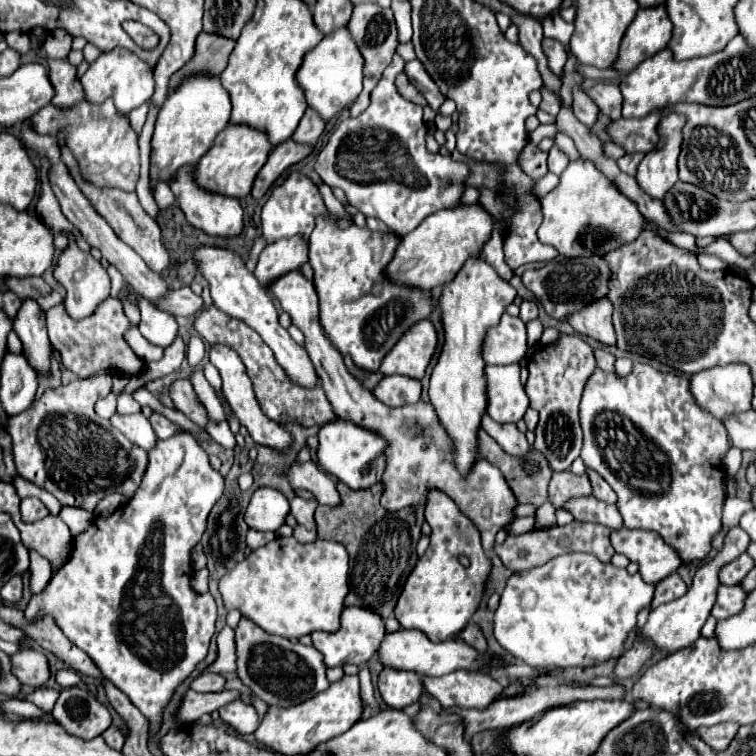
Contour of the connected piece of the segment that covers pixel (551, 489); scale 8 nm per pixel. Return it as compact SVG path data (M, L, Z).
M564 471L564 473L552 475L552 481L548 485L548 501L554 507L560 507L568 499L586 497L586 495L592 495L592 487L586 473L574 475L572 471Z

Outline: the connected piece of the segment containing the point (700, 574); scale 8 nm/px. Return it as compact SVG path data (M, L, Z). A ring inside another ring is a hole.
M732 527L730 533L726 535L724 547L718 551L718 555L696 571L694 583L686 591L686 595L666 603L666 605L660 605L650 613L650 619L646 621L646 625L640 631L640 641L652 645L656 651L666 651L666 653L674 653L674 651L690 647L700 637L700 629L702 629L704 621L708 619L712 605L716 603L716 587L720 587L720 581L718 581L720 567L724 563L730 563L732 559L736 559L740 553L744 553L748 545L750 545L750 537L740 527Z

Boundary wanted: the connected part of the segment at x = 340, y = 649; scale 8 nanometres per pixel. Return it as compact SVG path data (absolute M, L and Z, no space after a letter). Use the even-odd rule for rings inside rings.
M346 607L342 611L342 627L334 633L314 631L312 641L314 641L314 647L322 651L326 667L336 667L336 665L342 667L346 663L354 663L360 667L360 665L366 665L366 661L376 653L384 635L386 635L384 619L380 619L380 615L368 609L360 609L360 607Z

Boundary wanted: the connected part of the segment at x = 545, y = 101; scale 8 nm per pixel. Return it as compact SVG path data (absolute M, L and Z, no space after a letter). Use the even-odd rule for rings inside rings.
M542 87L540 93L542 93L540 109L550 115L558 115L558 111L560 111L560 97L558 97L558 93L548 91L548 87Z

